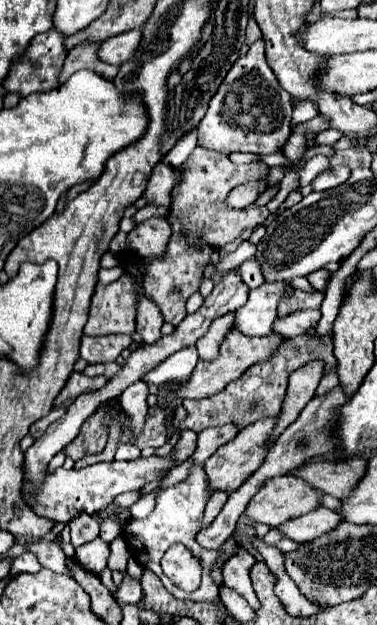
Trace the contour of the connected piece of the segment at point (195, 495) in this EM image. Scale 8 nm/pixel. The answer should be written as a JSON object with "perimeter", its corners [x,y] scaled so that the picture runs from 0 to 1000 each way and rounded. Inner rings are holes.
{"perimeter":[[[512,747],[507,757],[501,757],[501,766],[475,773],[475,776],[459,776],[448,782],[432,782],[422,792],[416,792],[416,808],[411,808],[411,818],[385,827],[385,830],[342,830],[342,837],[332,840],[332,862],[337,862],[337,872],[342,872],[342,882],[347,888],[385,907],[395,907],[438,936],[438,942],[469,955],[469,958],[507,958],[507,962],[554,962],[554,965],[576,965],[586,962],[581,955],[581,936],[570,933],[570,926],[560,923],[560,910],[565,904],[586,901],[592,898],[592,885],[597,882],[613,882],[629,875],[623,862],[607,859],[581,878],[538,878],[528,869],[523,869],[523,853],[533,850],[533,840],[538,840],[538,821],[544,821],[544,808],[549,802],[560,798],[565,792],[565,782],[554,779],[554,766],[538,754],[538,747]],[[459,869],[485,869],[496,872],[496,878],[507,878],[507,885],[517,891],[533,894],[533,904],[538,904],[538,926],[533,926],[533,936],[523,946],[512,949],[496,949],[496,946],[480,946],[475,939],[464,939],[448,923],[432,917],[422,898],[427,891],[438,888],[438,882],[459,872]]]}

